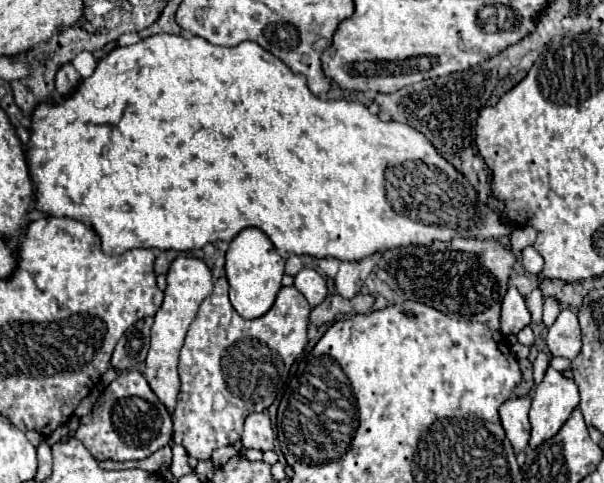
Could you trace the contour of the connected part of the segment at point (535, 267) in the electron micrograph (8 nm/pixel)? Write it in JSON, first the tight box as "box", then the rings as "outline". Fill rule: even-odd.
{"box":[522,246,544,274],"outline":[[[526,246],[522,250],[522,260],[524,260],[524,268],[530,272],[530,274],[540,274],[542,268],[544,268],[544,258],[532,248],[532,246]]]}

